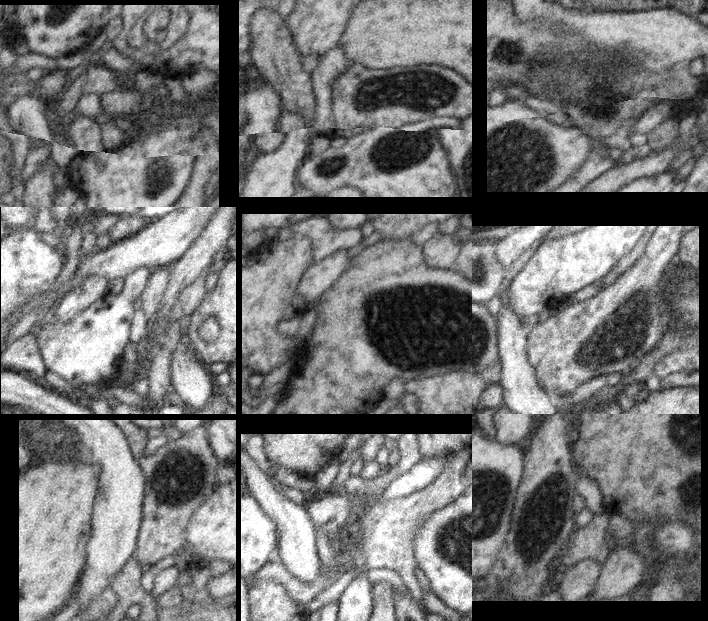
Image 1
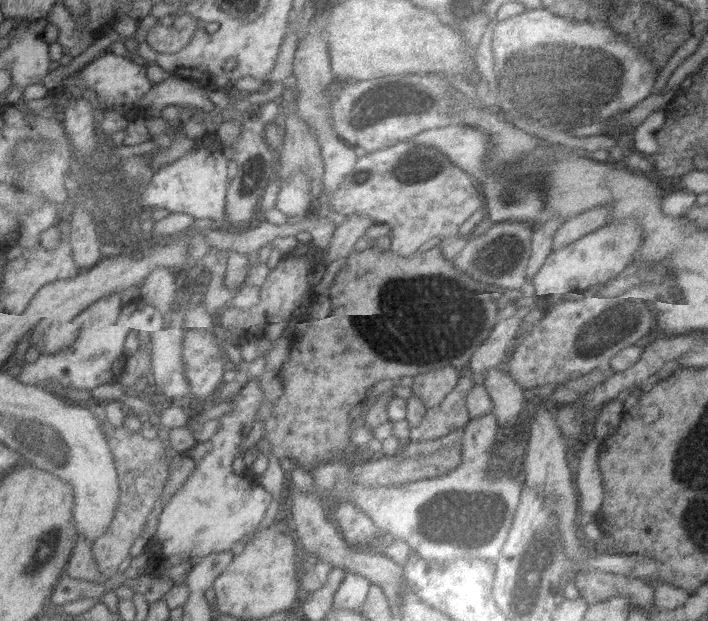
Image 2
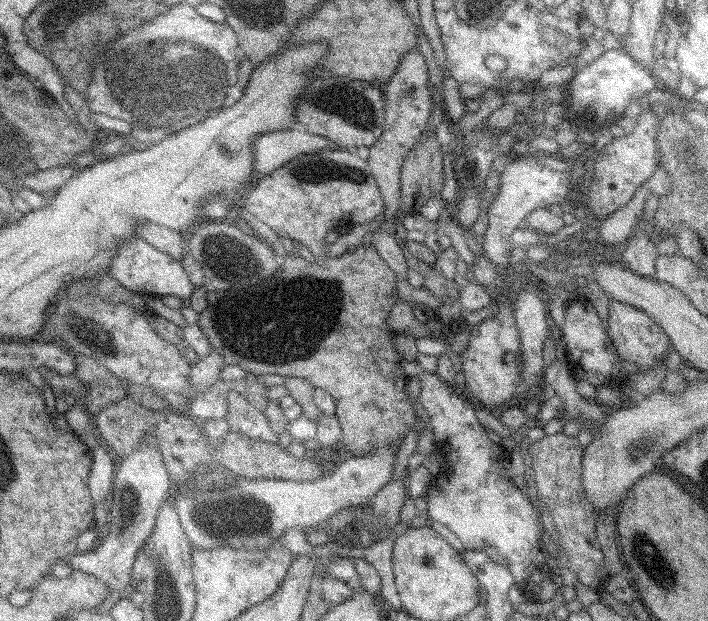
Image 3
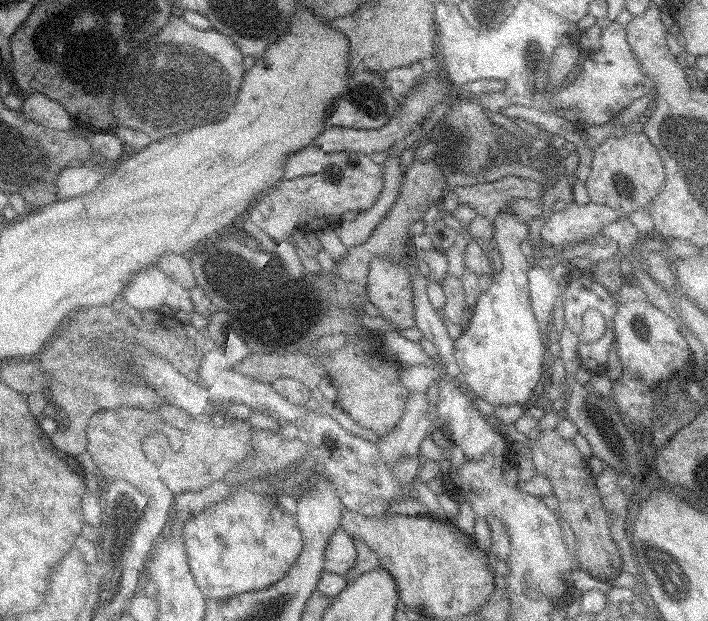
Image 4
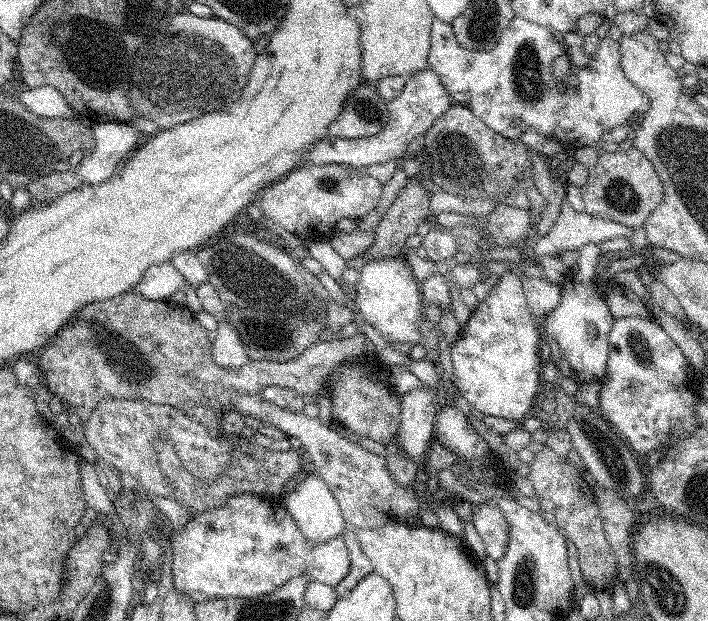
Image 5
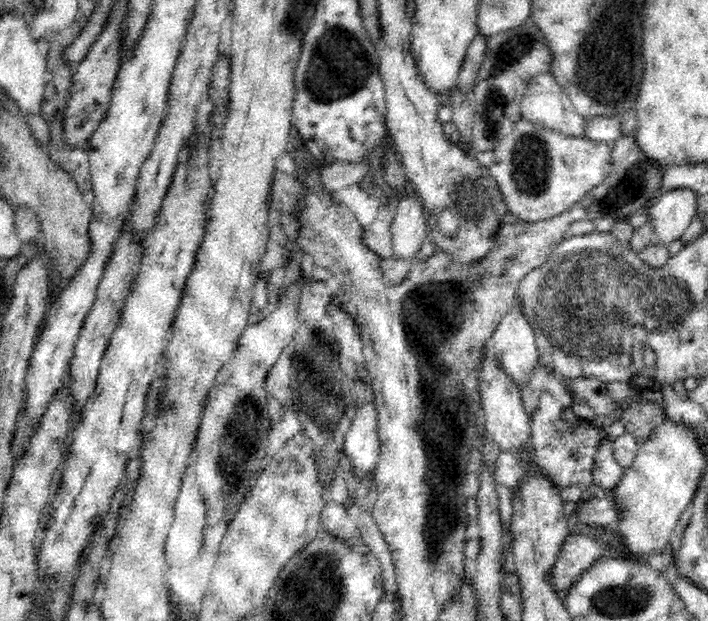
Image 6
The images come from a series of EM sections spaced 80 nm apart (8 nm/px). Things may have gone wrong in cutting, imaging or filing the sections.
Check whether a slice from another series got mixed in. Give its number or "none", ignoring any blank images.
6

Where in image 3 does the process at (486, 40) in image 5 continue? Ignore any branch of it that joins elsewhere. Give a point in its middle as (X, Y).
(481, 1)

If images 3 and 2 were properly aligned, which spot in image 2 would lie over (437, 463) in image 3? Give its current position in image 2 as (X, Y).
(254, 463)

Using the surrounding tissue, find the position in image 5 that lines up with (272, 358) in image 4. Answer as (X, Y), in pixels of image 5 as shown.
(267, 368)

